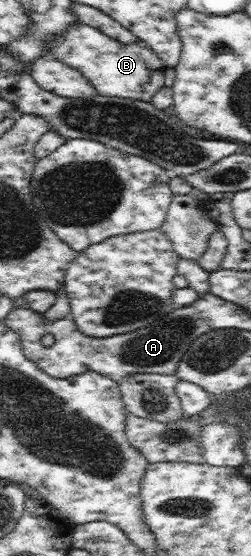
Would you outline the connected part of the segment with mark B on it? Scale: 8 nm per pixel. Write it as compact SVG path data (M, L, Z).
M70 24L70 28L54 36L49 50L56 60L79 70L94 86L98 95L123 97L150 102L156 92L165 86L164 61L144 42L122 44L92 26Z

